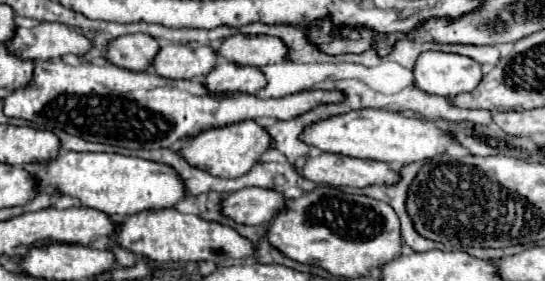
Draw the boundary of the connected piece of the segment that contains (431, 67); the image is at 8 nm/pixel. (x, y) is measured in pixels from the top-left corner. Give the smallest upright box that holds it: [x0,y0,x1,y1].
[414,51,480,97]

